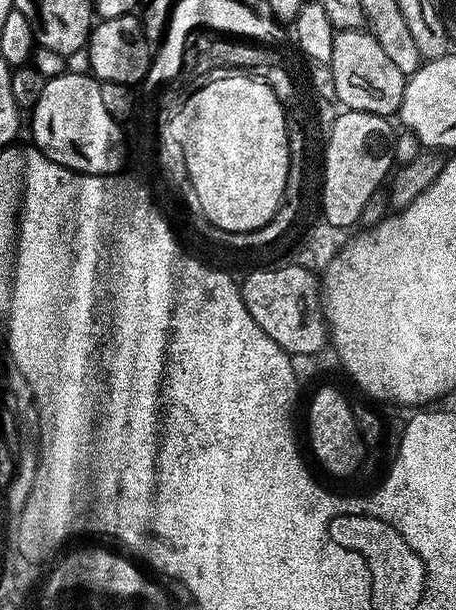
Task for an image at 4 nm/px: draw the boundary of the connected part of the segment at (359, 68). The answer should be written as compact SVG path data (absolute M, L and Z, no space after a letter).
M363 29L336 32L333 39L333 55L330 59L337 102L344 110L361 111L378 117L394 118L405 95L407 77L385 55L385 47L377 43L374 33Z

